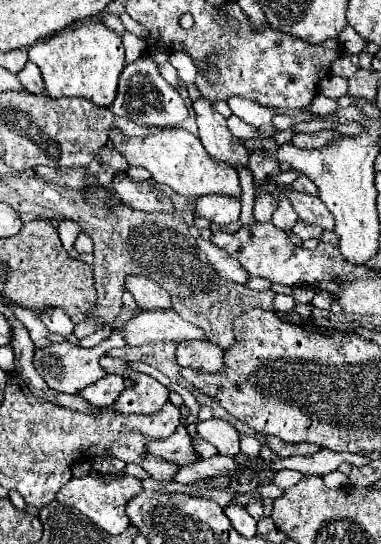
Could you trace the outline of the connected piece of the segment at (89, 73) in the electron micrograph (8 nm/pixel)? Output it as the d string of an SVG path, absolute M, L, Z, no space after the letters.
M102 22L80 24L74 30L58 32L48 42L36 42L28 50L28 58L40 68L46 90L52 98L82 96L104 108L114 102L118 78L124 70L122 38Z

